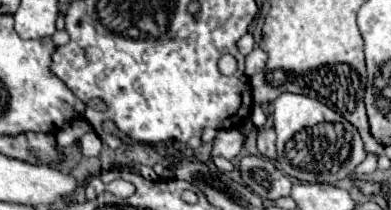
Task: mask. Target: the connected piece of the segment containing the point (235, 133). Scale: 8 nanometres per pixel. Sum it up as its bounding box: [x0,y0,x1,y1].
[212,129,244,159]

